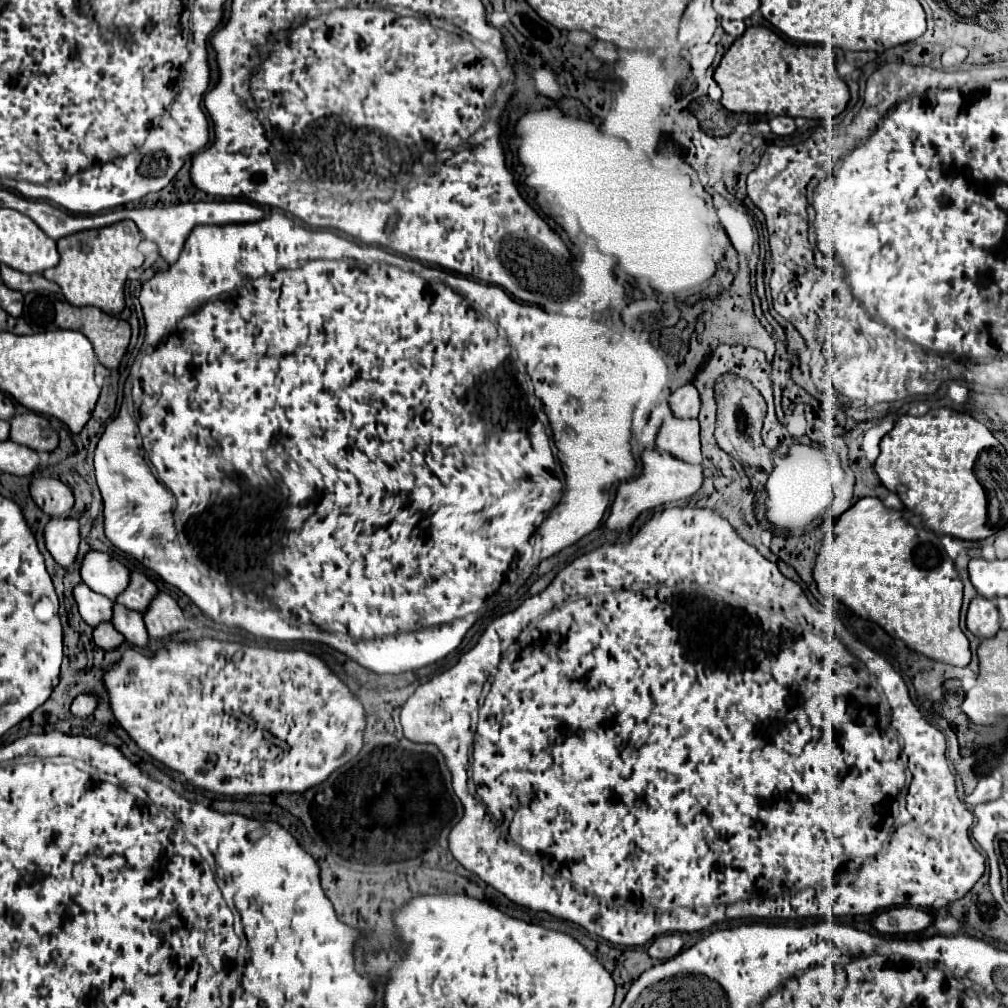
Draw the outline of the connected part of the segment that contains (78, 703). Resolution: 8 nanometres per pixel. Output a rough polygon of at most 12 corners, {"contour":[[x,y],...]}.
{"contour":[[81,693],[71,703],[71,713],[89,717],[99,707],[95,693]]}

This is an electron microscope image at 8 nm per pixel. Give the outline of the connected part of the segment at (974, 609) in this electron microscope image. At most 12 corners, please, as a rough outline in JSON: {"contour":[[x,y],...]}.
{"contour":[[985,597],[969,603],[967,629],[981,639],[999,631],[999,611]]}

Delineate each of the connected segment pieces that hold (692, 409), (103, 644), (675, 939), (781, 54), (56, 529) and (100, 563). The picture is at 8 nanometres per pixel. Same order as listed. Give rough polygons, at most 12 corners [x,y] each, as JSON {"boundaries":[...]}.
{"boundaries":[[[689,383],[669,397],[673,415],[695,419],[699,393]],[[111,623],[93,629],[103,651],[115,651],[125,639]],[[679,933],[659,935],[649,947],[655,959],[671,959],[681,951]],[[761,25],[715,69],[733,113],[831,119],[849,101],[831,47]],[[51,519],[45,545],[67,571],[79,553],[79,523]],[[89,551],[83,583],[115,601],[129,569],[107,553]]]}

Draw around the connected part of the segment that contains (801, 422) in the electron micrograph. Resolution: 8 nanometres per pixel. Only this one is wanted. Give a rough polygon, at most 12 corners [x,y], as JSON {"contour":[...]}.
{"contour":[[802,414],[785,417],[786,428],[793,438],[806,432],[807,422]]}

